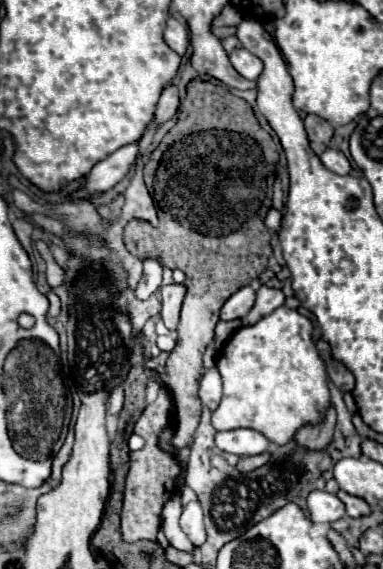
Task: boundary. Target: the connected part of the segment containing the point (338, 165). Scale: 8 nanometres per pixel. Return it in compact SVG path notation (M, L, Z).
M328 148L328 150L320 156L320 160L322 160L322 164L324 164L328 170L332 170L332 172L336 172L336 174L350 174L350 170L352 170L348 158L346 158L340 150Z

